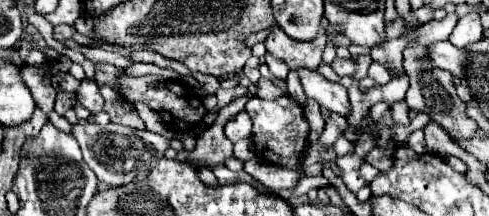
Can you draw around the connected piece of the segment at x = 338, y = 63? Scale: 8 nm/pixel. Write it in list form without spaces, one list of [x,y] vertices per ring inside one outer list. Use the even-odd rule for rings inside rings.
[[[335,58],[331,62],[331,68],[343,78],[343,76],[353,76],[355,74],[355,64],[351,60],[345,60],[345,58]]]

